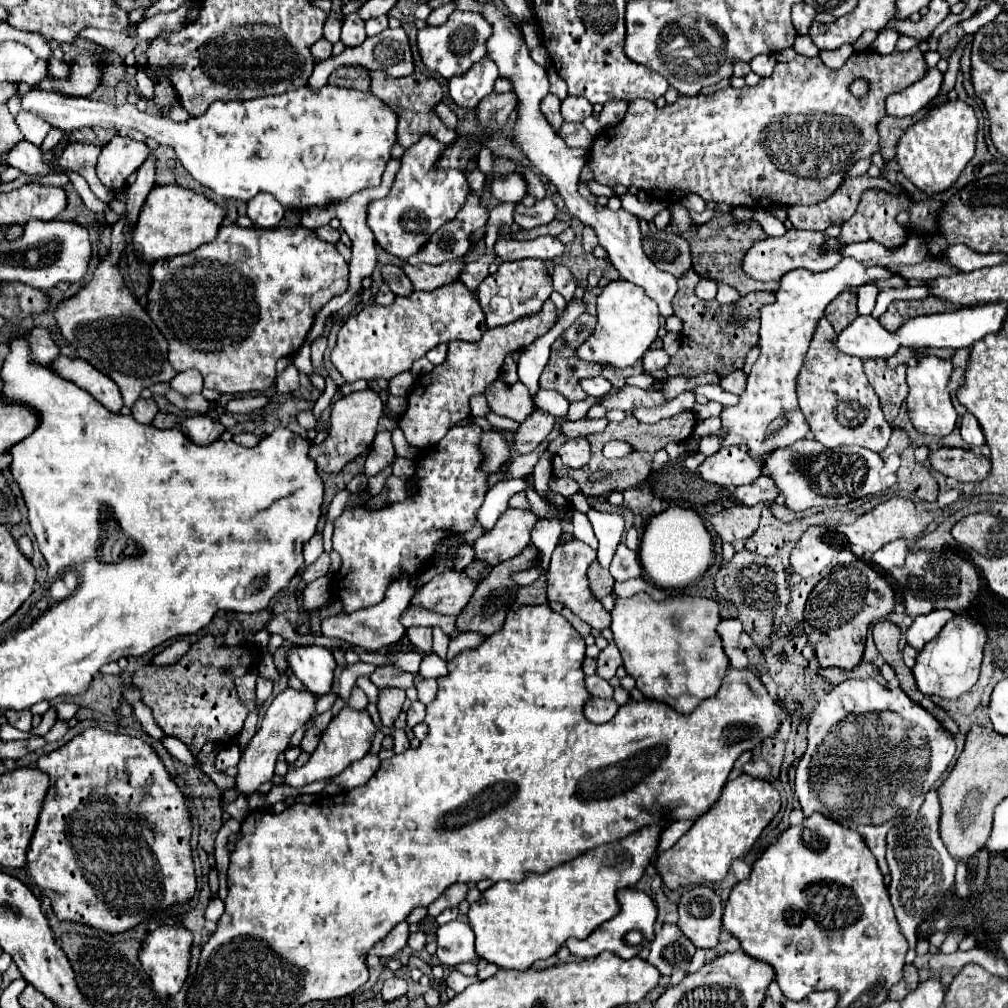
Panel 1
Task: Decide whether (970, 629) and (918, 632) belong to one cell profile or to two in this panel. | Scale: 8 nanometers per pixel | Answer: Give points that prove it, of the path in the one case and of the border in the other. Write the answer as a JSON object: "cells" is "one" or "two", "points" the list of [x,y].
{"cells":"two","points":[[919,651],[928,642],[934,640],[944,629],[944,626],[949,621],[957,618],[957,615]]}

